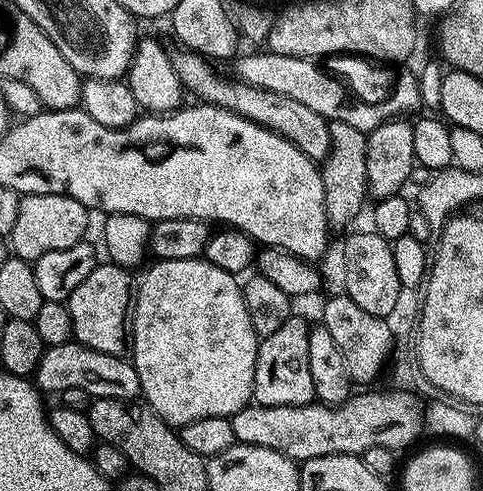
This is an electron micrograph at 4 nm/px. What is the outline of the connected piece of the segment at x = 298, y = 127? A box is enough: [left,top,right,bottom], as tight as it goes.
[171,50,332,161]

